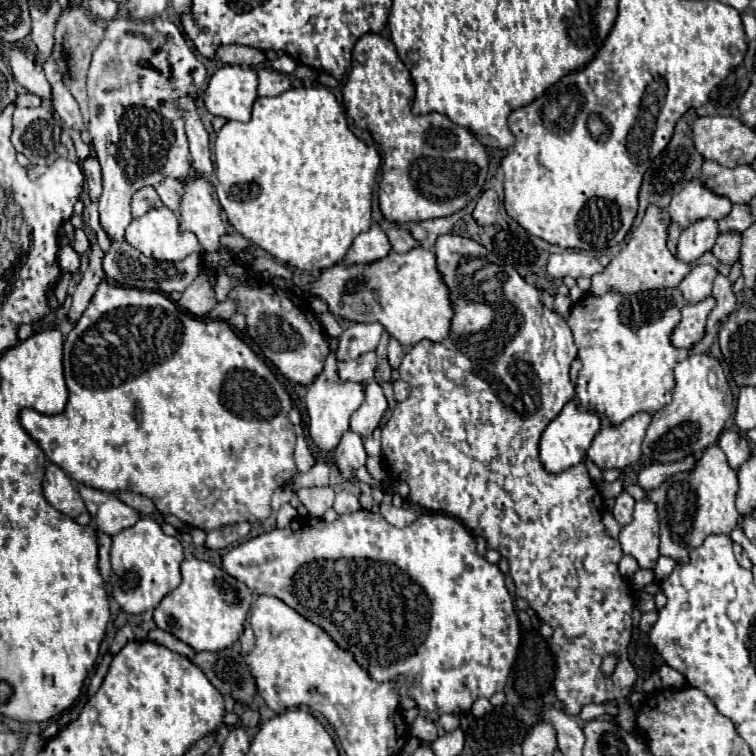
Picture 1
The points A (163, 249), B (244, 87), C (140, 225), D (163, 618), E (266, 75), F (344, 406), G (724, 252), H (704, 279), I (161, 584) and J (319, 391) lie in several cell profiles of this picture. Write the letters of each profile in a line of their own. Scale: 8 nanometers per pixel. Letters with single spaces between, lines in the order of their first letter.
A C
B
D
E
F J
G
H
I

